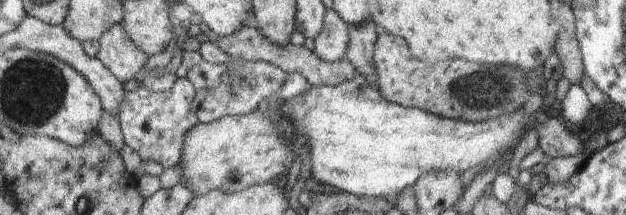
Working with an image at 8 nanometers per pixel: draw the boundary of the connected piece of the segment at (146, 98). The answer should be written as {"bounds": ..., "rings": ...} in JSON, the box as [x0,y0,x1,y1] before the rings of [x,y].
{"bounds":[117,78,198,169],"rings":[[[186,78],[178,79],[167,91],[148,90],[143,87],[128,87],[117,114],[123,139],[142,162],[158,162],[164,169],[175,166],[181,157],[184,135],[198,123],[190,108],[194,100],[194,85]]]}

